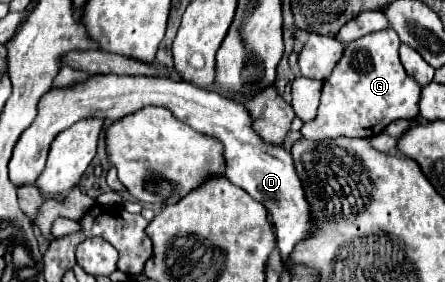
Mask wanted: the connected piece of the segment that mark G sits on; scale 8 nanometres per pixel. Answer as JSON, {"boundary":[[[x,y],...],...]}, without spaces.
{"boundary":[[[393,29],[363,35],[345,45],[343,57],[331,75],[323,81],[321,105],[317,119],[305,123],[301,133],[305,139],[323,141],[339,137],[375,137],[385,125],[397,119],[411,119],[419,115],[419,91],[421,85],[413,81],[403,69],[397,49],[399,39]]]}

